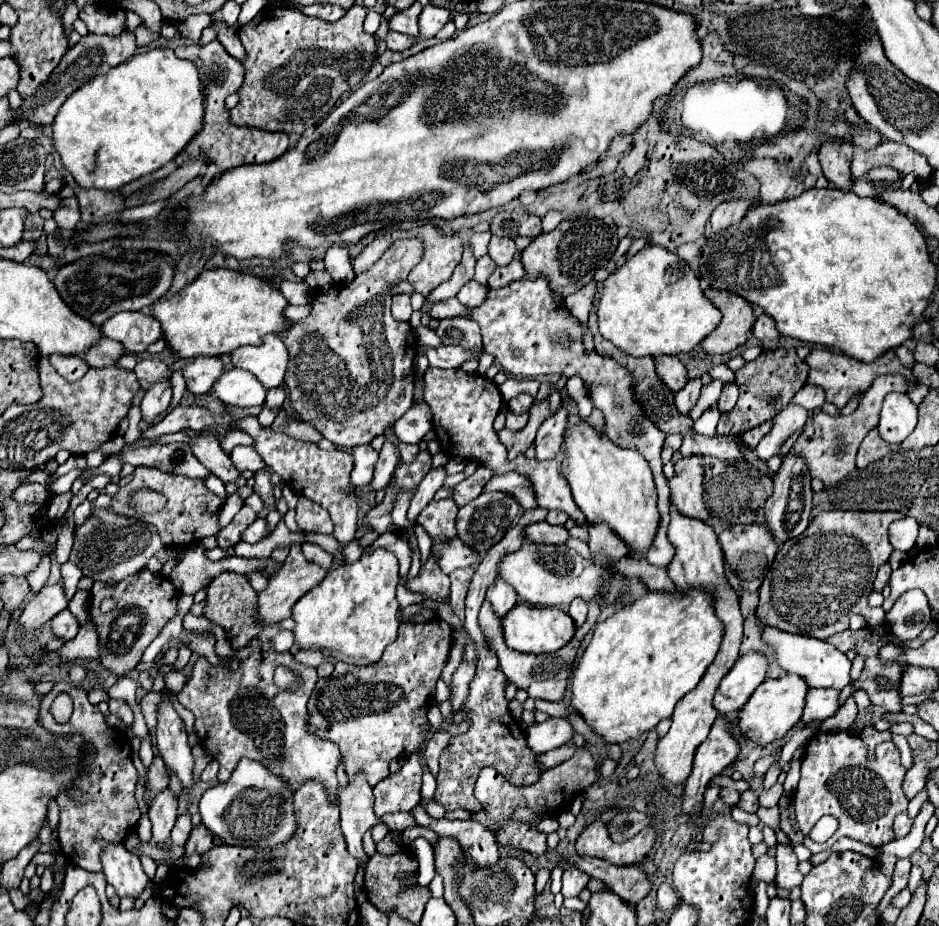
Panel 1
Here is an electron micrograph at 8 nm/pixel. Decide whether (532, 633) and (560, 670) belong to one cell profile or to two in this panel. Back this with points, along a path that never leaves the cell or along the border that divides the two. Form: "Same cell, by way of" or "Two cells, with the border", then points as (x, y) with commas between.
Two cells, with the border (501, 619), (506, 644), (512, 650), (528, 654), (545, 654), (561, 650), (575, 636), (577, 627)

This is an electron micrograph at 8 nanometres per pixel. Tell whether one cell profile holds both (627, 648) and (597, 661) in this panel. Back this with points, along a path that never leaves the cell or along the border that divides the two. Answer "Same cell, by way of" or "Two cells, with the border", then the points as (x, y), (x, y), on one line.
Same cell, by way of (612, 657)

